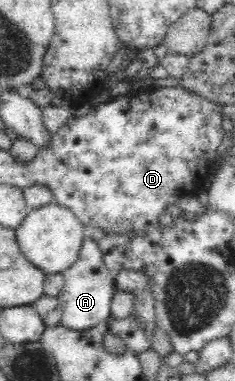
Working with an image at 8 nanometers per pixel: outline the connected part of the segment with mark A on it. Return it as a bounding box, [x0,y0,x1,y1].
[57,231,115,330]

